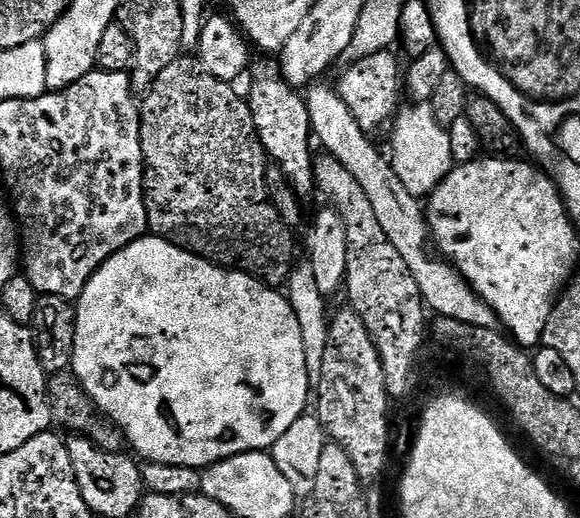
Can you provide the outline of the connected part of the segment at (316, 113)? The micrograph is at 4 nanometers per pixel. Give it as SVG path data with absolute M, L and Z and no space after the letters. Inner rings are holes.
M322 84L311 87L307 91L309 94L306 94L313 135L317 141L320 140L327 153L340 160L340 164L356 177L356 182L372 203L380 228L411 269L427 309L439 317L460 320L478 329L495 329L500 321L494 309L476 293L453 263L442 258L430 260L432 235L423 203L412 196L412 192L400 181L393 163L384 154L380 154L367 131L356 123L356 118L348 111L348 106L337 91L320 85Z

